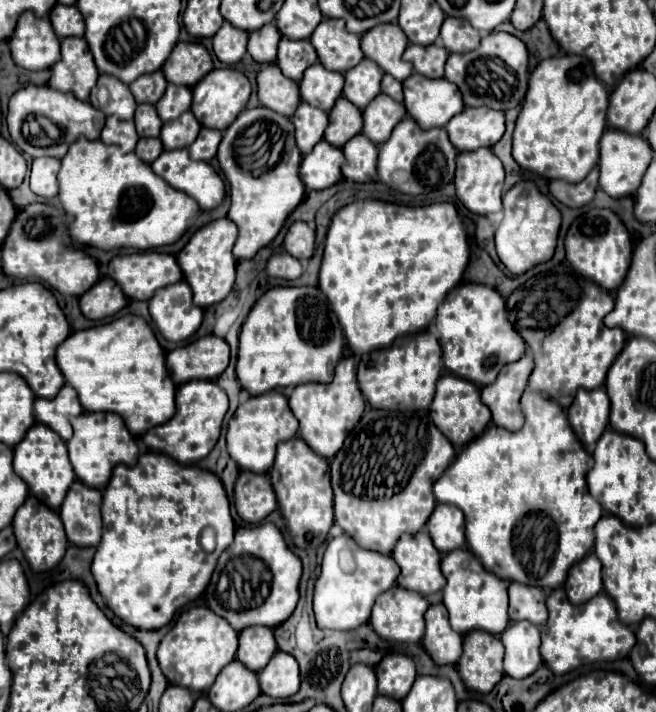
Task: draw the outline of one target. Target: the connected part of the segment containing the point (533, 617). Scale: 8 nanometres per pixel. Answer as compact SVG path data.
M510 583L510 619L512 621L530 621L534 625L544 625L548 619L546 611L546 595L540 587L524 587L522 583Z

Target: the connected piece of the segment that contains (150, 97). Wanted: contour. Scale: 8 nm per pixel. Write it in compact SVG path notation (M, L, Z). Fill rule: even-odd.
M154 71L154 73L148 73L148 75L142 75L140 79L136 79L132 85L130 85L130 91L136 99L136 103L156 103L164 89L166 89L166 77L162 71Z

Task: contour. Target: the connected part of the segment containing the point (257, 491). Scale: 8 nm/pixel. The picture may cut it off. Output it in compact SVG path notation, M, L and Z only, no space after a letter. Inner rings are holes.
M240 471L234 485L234 507L248 523L260 523L276 509L276 495L270 479L262 473Z

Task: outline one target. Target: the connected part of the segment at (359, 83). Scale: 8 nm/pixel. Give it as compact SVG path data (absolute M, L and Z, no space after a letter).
M362 59L356 67L344 73L344 97L358 109L364 109L380 93L382 75L384 71L372 59Z

